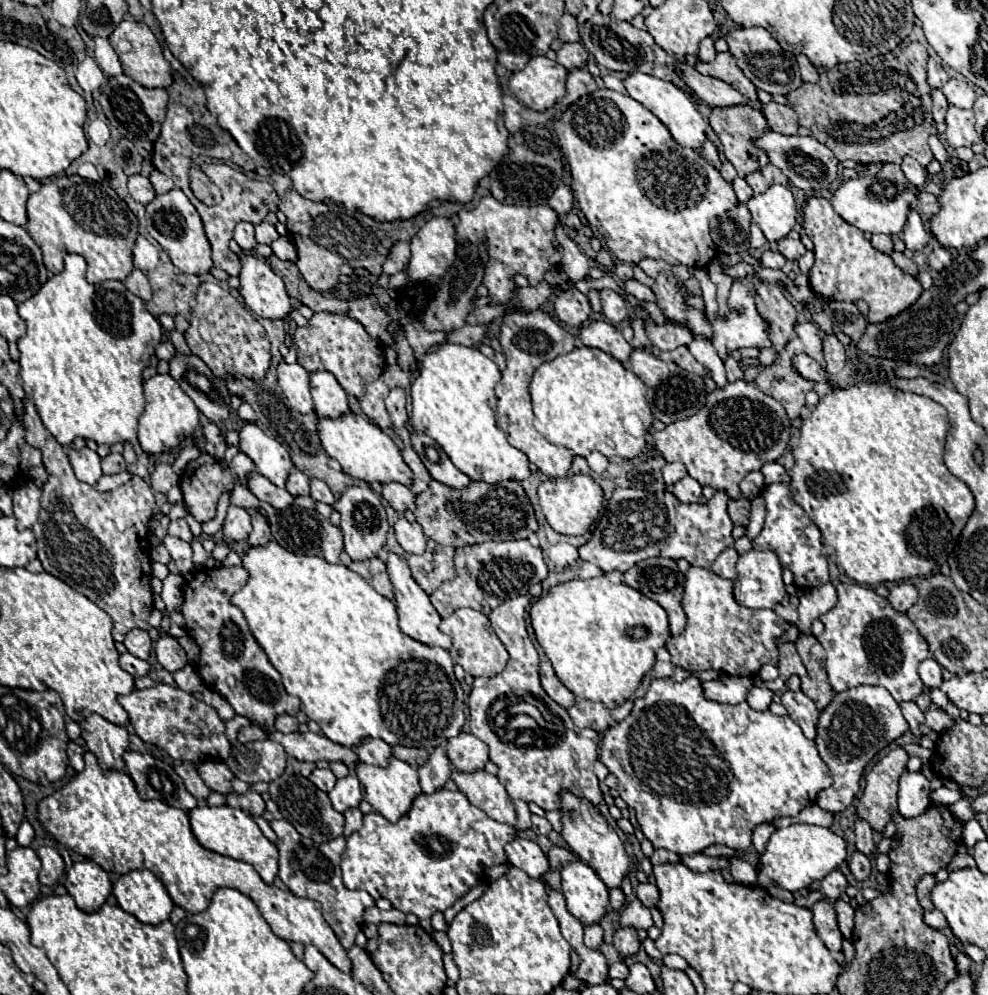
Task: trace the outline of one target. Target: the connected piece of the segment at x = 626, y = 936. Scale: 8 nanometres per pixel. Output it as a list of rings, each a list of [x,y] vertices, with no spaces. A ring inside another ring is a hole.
[[[626,926],[626,928],[618,928],[614,934],[614,948],[622,954],[622,956],[632,956],[638,952],[640,948],[640,940],[636,934],[636,928]]]

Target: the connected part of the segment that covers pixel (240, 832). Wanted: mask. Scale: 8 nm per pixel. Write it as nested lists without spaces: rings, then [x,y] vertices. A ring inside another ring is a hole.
[[[200,804],[200,806],[196,806],[194,810],[188,812],[188,818],[190,818],[192,834],[196,836],[196,840],[204,848],[208,848],[208,850],[212,850],[216,854],[234,858],[234,860],[248,862],[250,866],[256,868],[256,872],[260,874],[260,878],[266,884],[272,884],[272,880],[278,874],[278,848],[276,848],[276,844],[272,844],[262,834],[262,830],[258,828],[258,824],[248,814],[244,814],[240,808]]]

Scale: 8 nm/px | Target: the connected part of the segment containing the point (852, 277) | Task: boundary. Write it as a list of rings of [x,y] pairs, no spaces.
[[[810,198],[804,206],[802,228],[806,236],[814,242],[814,266],[810,268],[810,286],[818,296],[836,302],[858,302],[866,300],[868,304],[868,320],[884,322],[900,314],[904,308],[914,304],[922,294],[922,284],[902,272],[894,260],[872,248],[872,244],[864,238],[856,226],[844,222],[836,210],[832,208],[830,198]]]

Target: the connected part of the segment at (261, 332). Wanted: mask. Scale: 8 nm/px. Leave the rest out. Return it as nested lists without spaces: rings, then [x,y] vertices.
[[[202,282],[196,292],[196,304],[190,312],[190,326],[184,332],[190,352],[198,354],[216,378],[240,374],[252,380],[262,380],[270,368],[270,340],[262,324],[242,306],[228,290],[216,282]]]

